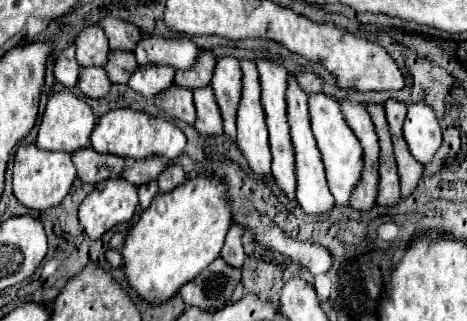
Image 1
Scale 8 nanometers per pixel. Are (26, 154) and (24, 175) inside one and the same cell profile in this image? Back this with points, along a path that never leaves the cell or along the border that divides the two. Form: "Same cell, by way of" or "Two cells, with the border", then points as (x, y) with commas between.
Same cell, by way of (30, 163)

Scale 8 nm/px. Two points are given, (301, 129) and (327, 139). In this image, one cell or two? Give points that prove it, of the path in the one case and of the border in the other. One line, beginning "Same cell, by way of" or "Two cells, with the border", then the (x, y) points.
Two cells, with the border (309, 94), (308, 103), (312, 131), (322, 154), (329, 190), (334, 196), (335, 206)

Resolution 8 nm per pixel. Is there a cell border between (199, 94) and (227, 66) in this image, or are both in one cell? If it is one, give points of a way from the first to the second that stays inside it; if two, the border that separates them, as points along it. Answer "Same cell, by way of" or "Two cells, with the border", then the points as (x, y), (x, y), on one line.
Two cells, with the border (211, 86), (214, 90), (216, 101), (220, 106), (225, 136)

